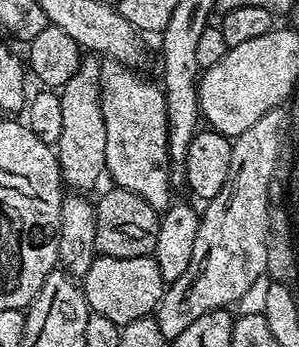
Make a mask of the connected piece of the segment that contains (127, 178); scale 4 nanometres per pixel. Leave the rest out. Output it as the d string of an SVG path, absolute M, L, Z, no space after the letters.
M105 57L100 64L102 118L106 120L106 174L116 181L113 183L117 187L133 190L146 204L163 212L173 201L166 100L163 89L143 78L138 70L110 57Z

